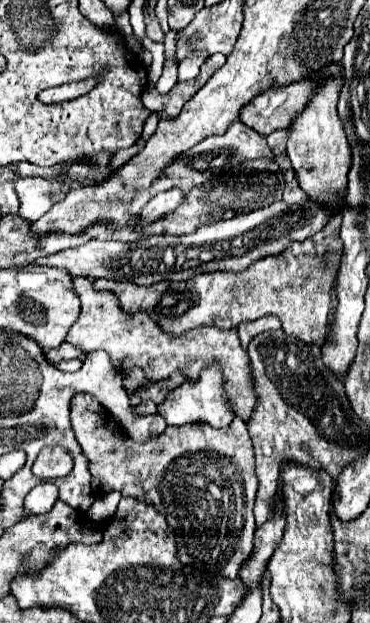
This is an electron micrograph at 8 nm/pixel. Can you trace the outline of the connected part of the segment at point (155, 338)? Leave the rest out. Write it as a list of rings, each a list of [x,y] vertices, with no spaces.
[[[74,277],[72,279],[74,293],[80,297],[82,313],[78,321],[70,327],[66,335],[66,343],[82,349],[84,353],[92,351],[106,351],[110,355],[112,365],[118,371],[128,371],[134,367],[140,367],[150,381],[162,381],[168,379],[172,373],[180,371],[186,381],[196,383],[200,379],[200,373],[210,367],[212,363],[220,363],[222,367],[222,379],[224,379],[224,399],[230,411],[244,421],[250,417],[250,411],[254,411],[254,389],[250,387],[250,359],[246,351],[240,345],[236,329],[218,329],[218,327],[194,327],[182,335],[170,335],[160,329],[160,325],[146,313],[134,313],[128,315],[118,297],[112,291],[98,291],[94,287],[94,281],[88,277]]]

